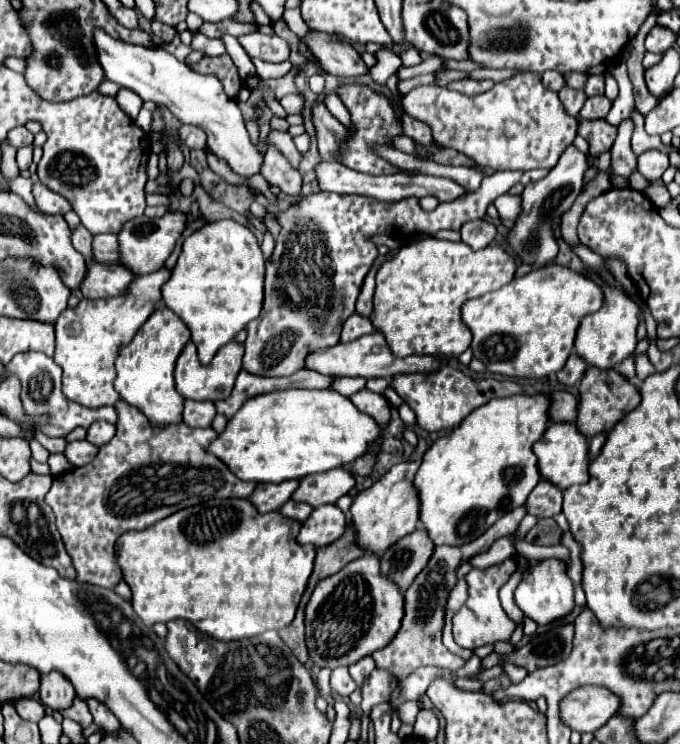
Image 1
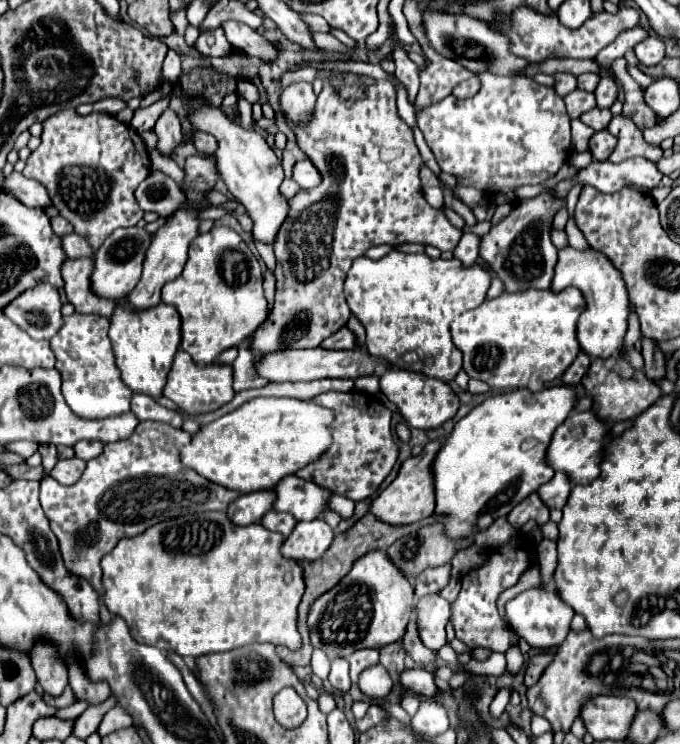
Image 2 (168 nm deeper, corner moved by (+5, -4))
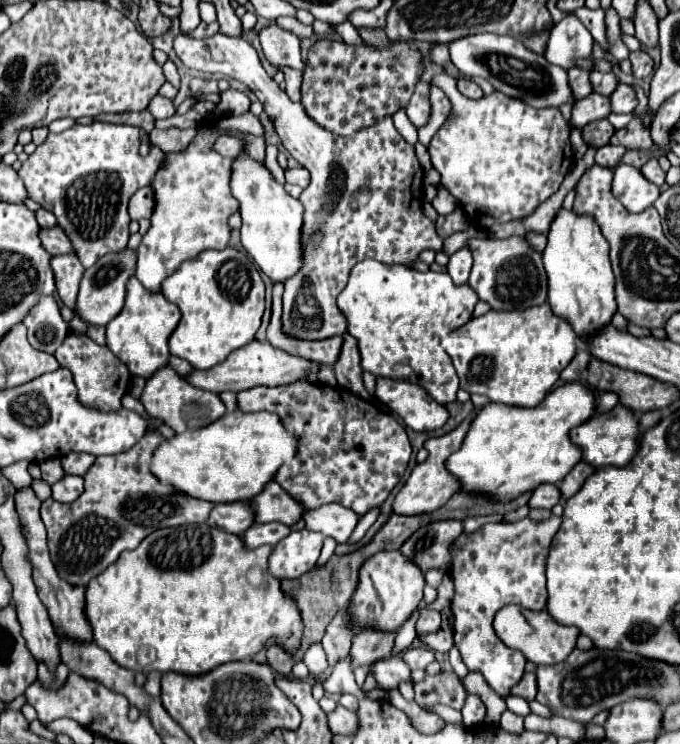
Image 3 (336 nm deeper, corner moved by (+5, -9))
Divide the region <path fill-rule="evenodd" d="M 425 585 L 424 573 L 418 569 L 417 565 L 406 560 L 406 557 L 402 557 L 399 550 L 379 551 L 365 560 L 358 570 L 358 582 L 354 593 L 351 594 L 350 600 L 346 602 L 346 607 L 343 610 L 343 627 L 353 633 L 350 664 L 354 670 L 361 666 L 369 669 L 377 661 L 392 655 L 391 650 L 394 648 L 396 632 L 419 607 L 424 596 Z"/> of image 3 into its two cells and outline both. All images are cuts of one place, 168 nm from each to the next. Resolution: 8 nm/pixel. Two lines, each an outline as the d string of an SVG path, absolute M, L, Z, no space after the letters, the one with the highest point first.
M399 550L379 551L358 570L358 582L343 610L343 627L353 635L362 631L396 633L423 599L424 573L401 556Z
M362 631L359 634L353 635L352 646L350 649L350 664L354 670L359 667L370 668L377 661L386 659L392 655L391 650L394 648L394 640L396 639L396 633L384 633L374 631Z

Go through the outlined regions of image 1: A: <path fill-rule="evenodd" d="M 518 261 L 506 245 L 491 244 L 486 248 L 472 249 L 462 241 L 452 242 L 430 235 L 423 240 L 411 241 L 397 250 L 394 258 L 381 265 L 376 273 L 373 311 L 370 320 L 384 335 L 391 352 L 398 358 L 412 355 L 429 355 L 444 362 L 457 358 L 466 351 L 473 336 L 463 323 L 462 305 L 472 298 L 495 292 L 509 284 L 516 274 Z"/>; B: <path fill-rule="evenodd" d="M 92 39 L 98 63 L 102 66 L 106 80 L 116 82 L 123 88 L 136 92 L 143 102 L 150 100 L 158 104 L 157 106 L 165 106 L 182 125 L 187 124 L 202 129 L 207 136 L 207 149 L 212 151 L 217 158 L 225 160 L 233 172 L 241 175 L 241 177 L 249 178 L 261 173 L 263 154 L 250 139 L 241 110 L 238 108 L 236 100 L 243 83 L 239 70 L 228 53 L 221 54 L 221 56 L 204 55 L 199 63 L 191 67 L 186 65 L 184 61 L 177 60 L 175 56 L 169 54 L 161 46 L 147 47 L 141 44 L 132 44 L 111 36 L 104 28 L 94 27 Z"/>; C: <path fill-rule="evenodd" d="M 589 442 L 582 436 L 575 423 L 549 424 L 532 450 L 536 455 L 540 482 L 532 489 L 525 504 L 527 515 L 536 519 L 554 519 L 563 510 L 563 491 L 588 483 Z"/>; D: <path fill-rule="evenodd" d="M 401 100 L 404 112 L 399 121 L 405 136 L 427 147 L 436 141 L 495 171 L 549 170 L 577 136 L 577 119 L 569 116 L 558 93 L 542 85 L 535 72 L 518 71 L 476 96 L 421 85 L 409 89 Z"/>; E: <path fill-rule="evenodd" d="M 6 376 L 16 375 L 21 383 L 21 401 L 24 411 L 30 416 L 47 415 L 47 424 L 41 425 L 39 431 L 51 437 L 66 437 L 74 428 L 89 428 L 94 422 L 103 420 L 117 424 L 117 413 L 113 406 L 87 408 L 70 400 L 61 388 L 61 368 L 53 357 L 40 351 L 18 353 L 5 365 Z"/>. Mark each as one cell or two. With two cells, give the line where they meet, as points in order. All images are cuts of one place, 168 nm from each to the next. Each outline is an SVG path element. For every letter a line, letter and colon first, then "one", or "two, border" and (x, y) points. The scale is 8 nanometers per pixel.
A: one
B: two, border (192, 66), (202, 73), (213, 73), (221, 83), (223, 91), (231, 99), (235, 100)
C: two, border (540, 479), (546, 479), (562, 491)
D: two, border (404, 112), (424, 122), (430, 128), (433, 140)
E: one

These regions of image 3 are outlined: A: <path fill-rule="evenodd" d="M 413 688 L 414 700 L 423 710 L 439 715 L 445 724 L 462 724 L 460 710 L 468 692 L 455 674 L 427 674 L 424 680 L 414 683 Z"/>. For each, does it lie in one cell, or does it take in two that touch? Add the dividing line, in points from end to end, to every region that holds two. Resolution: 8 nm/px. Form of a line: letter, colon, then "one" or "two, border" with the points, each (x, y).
A: two, border (428, 710), (436, 705), (445, 705), (459, 710)

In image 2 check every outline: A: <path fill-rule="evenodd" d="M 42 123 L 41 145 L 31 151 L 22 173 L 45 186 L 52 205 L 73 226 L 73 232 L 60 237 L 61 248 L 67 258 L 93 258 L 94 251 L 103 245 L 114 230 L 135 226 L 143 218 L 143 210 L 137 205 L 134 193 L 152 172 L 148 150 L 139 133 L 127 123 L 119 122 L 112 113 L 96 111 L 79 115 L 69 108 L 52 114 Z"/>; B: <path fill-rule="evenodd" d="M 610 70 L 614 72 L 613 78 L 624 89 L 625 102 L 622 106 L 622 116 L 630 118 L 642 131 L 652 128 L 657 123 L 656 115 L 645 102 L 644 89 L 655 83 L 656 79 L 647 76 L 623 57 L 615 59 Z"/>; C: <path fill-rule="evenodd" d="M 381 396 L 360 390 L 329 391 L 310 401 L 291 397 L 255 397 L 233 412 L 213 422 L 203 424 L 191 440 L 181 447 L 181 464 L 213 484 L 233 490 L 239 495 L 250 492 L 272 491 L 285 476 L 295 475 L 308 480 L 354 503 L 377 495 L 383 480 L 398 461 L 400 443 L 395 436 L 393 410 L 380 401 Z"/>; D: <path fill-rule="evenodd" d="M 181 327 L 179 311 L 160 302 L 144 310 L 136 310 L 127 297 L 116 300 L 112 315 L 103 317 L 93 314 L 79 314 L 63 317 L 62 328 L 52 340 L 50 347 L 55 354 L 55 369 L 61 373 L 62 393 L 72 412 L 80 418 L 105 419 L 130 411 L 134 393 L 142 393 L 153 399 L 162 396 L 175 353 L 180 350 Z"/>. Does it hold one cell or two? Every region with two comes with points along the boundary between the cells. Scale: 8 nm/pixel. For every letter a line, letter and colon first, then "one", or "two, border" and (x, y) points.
A: two, border (73, 231), (80, 235), (94, 250)
B: two, border (628, 63), (626, 71), (643, 89)
C: two, border (310, 402), (327, 407), (333, 413), (329, 425), (331, 442), (317, 459), (294, 474)
D: two, border (109, 316), (107, 334), (113, 358), (120, 372), (120, 378), (134, 392)

